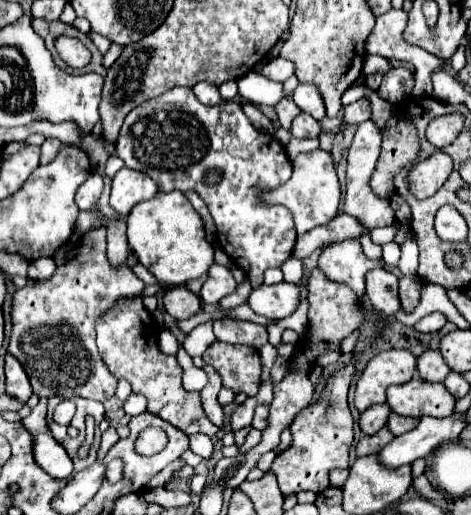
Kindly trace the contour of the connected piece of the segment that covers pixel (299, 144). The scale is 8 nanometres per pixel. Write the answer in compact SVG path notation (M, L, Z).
M292 137L289 145L285 147L288 158L291 162L297 157L301 152L309 152L319 148L319 139L318 138L296 138Z

